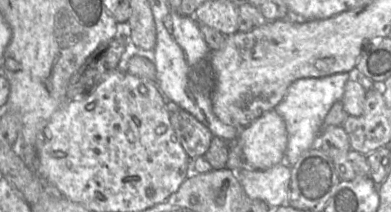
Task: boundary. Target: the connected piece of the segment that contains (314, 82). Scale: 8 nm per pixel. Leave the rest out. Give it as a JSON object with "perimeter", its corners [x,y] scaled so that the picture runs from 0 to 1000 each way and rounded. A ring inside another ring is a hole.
{"perimeter":[[[875,340],[818,368],[772,368],[752,382],[724,472],[701,509],[724,557],[734,637],[729,769],[749,783],[767,731],[793,698],[813,698],[813,642],[824,618],[829,561],[849,495],[870,476],[880,443],[893,344]]]}

